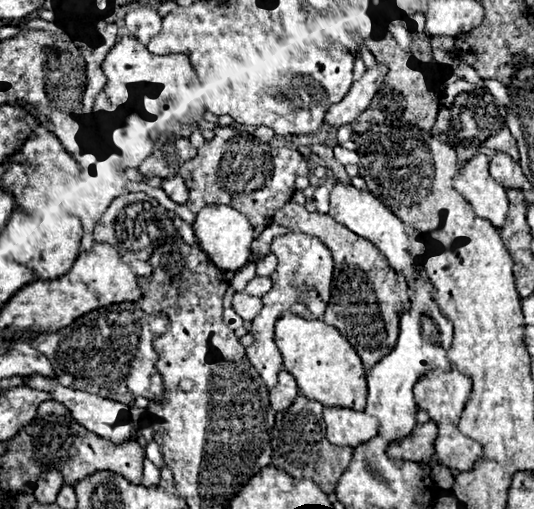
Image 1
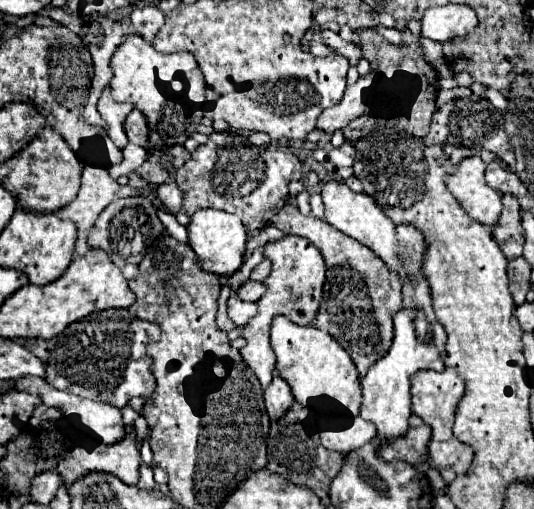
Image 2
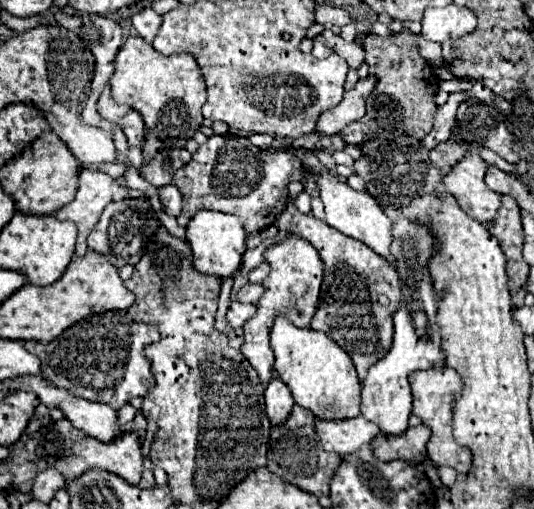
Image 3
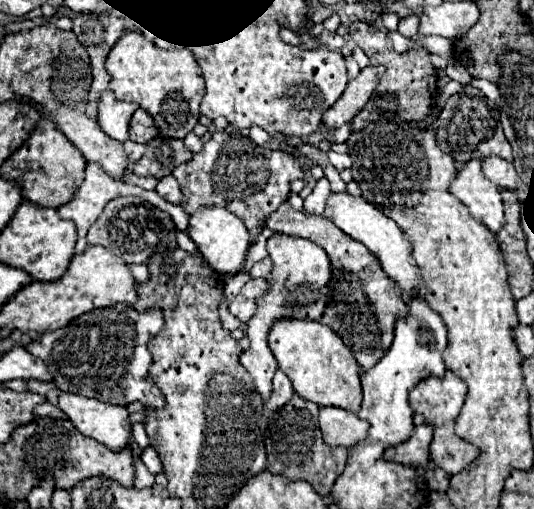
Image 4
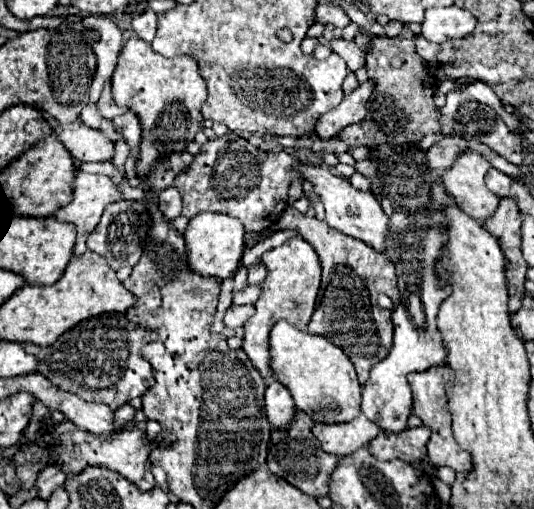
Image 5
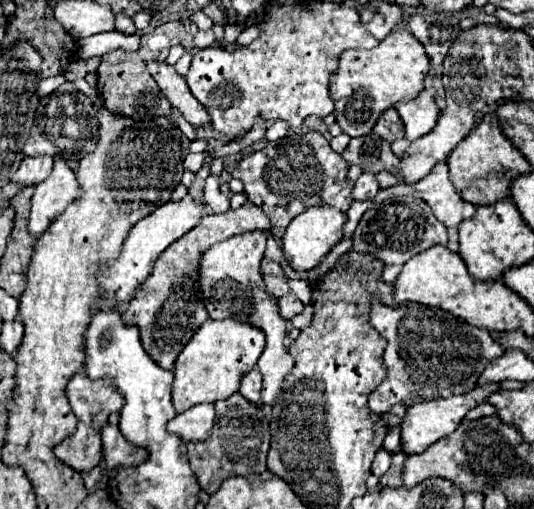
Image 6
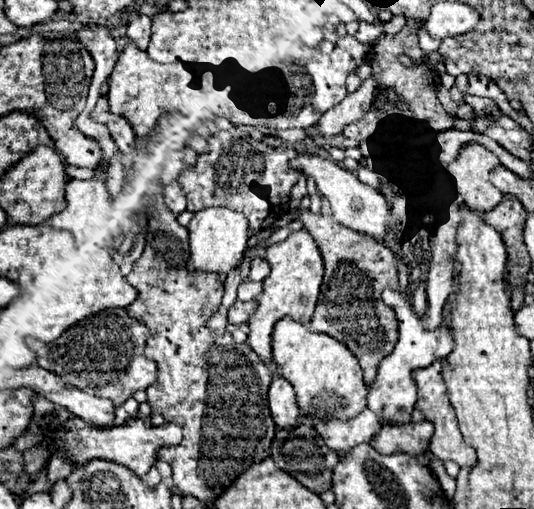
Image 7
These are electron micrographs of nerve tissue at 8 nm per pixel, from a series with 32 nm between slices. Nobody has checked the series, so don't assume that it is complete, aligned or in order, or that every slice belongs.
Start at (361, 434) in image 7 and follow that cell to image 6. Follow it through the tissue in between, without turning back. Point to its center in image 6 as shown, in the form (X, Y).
(194, 425)

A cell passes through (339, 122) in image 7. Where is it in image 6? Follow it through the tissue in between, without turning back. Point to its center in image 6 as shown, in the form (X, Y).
(168, 83)

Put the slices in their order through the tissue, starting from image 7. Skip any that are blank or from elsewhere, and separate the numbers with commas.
7, 5, 3, 2, 1, 4, 6

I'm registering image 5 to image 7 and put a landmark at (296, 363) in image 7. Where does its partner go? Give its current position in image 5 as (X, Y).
(292, 369)

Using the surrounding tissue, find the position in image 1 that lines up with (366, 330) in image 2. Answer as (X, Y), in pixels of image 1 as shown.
(371, 327)

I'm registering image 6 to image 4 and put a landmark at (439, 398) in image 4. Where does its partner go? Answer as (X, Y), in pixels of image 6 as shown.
(94, 398)

